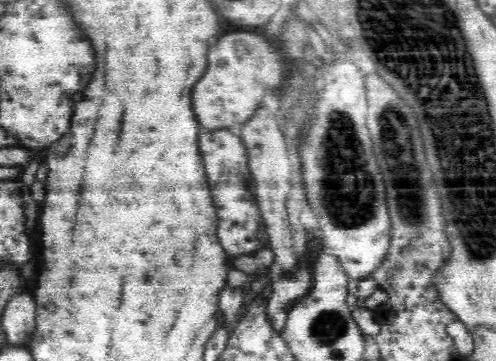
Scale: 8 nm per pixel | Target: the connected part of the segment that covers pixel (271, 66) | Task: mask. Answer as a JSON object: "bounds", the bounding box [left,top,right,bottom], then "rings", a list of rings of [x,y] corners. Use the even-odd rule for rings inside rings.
{"bounds":[191,31,285,130],"rings":[[[222,31],[210,49],[207,67],[191,88],[191,109],[193,115],[197,115],[199,127],[218,130],[252,117],[257,103],[264,97],[261,87],[267,85],[276,91],[281,87],[285,71],[281,71],[283,59],[273,51],[271,42],[250,32],[227,31],[227,35],[223,35]]]}

